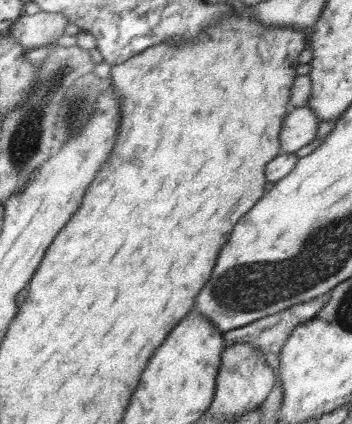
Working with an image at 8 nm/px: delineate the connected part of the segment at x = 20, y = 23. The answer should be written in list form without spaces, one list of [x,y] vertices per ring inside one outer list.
[[[39,10],[31,15],[20,14],[10,26],[9,33],[17,40],[17,44],[29,51],[47,44],[55,44],[57,38],[65,34],[67,24],[62,14]]]

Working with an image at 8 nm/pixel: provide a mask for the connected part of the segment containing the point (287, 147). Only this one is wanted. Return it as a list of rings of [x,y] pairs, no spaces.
[[[309,106],[290,108],[279,131],[280,153],[294,154],[315,139],[319,120]]]

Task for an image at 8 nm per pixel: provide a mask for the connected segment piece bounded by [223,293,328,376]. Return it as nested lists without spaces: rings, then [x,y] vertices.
[[[328,293],[319,295],[313,299],[306,300],[305,302],[300,302],[293,304],[275,314],[261,317],[260,319],[249,322],[249,324],[244,324],[241,328],[234,328],[233,330],[223,333],[223,344],[224,346],[229,346],[229,344],[237,344],[237,342],[247,342],[251,344],[255,350],[259,350],[259,354],[265,358],[265,364],[273,370],[275,376],[278,376],[279,368],[279,351],[280,348],[287,340],[289,333],[301,322],[305,320],[311,320],[319,310],[321,306],[325,304],[328,300]]]

